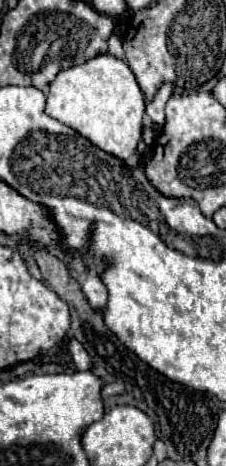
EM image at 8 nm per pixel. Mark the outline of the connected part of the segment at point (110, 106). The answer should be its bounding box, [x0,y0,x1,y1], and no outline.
[45,53,145,159]

